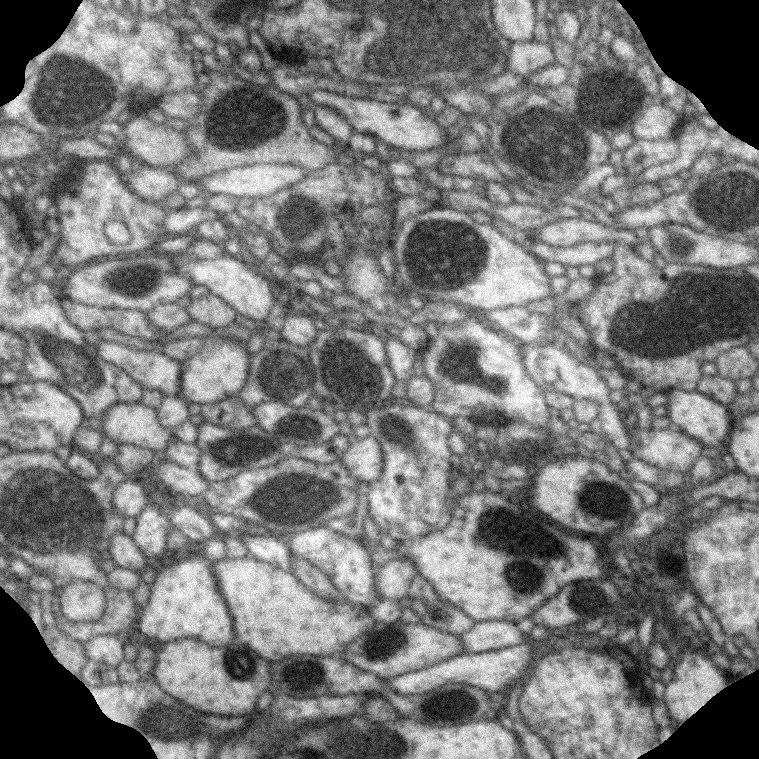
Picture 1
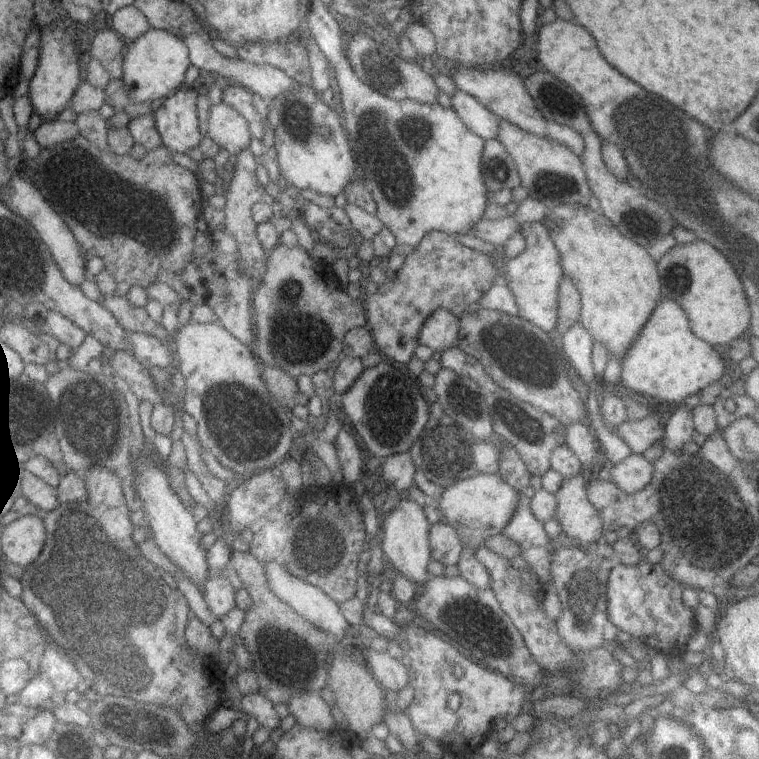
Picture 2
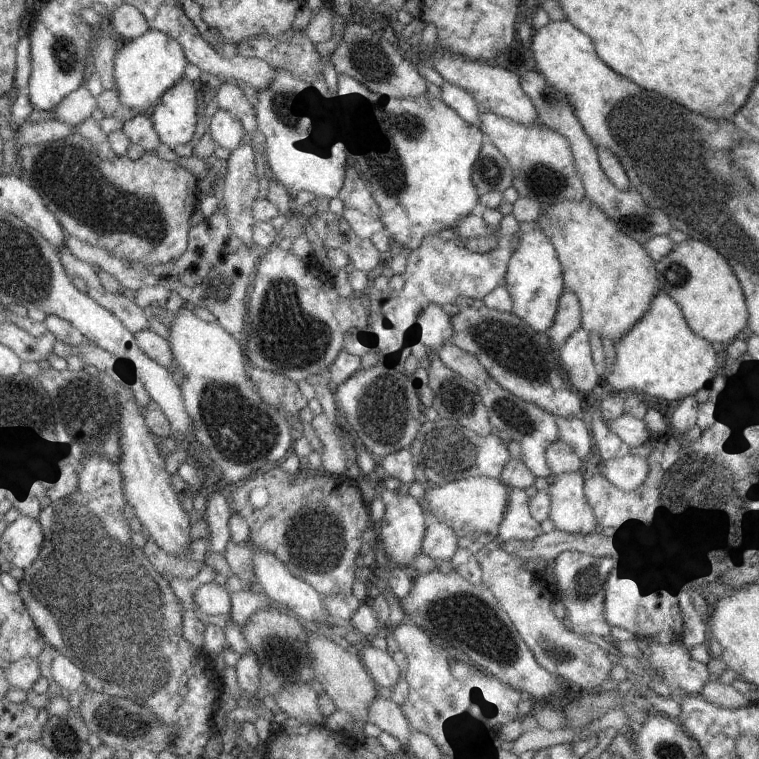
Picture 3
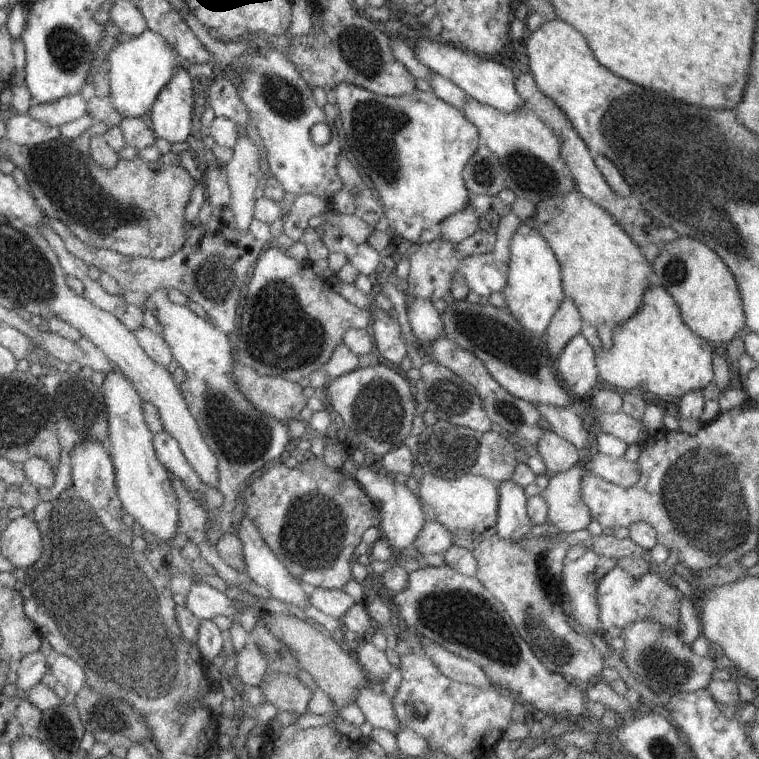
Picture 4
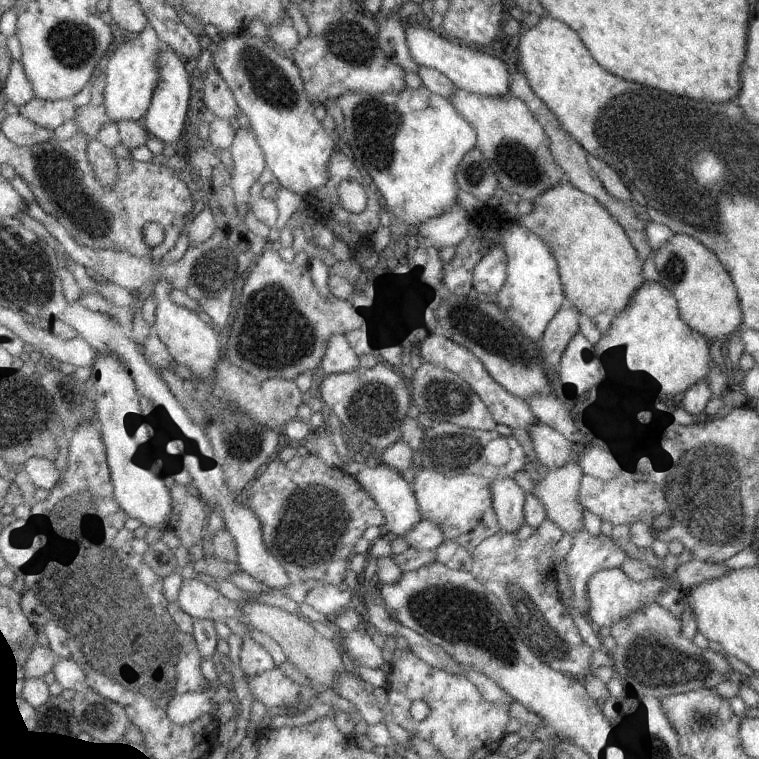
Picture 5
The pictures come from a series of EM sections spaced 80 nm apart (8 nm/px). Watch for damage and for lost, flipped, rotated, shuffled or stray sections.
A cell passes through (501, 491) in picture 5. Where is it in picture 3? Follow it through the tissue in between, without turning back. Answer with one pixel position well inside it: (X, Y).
(517, 524)

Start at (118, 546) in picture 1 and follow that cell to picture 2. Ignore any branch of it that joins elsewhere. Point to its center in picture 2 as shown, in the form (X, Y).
(679, 428)

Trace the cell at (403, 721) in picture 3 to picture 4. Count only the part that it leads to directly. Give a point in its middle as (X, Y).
(377, 708)

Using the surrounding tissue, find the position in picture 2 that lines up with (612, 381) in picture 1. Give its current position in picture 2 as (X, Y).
(218, 212)

